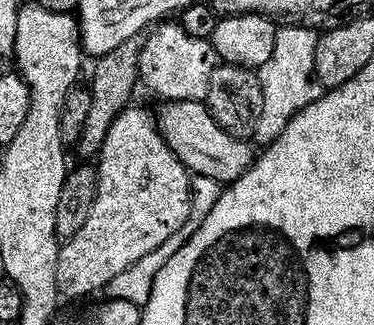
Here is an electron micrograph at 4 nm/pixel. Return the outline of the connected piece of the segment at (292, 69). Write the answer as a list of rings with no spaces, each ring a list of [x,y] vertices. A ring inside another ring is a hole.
[[[279,28],[273,58],[269,58],[269,62],[258,69],[265,106],[253,137],[256,145],[266,146],[281,138],[289,122],[293,122],[293,118],[297,118],[297,114],[301,114],[301,110],[305,110],[320,95],[321,85],[315,76],[319,38],[320,33],[311,29]]]

